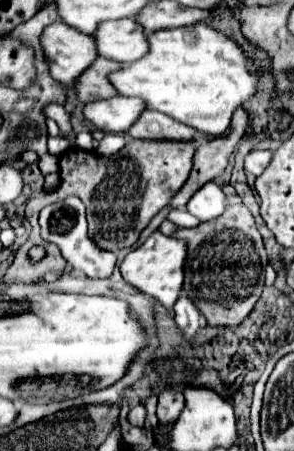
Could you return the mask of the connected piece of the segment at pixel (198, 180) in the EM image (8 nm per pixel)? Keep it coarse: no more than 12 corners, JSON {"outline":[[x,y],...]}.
{"outline":[[237,109],[231,129],[195,147],[191,175],[171,199],[191,195],[225,171],[247,131],[247,111]]}

